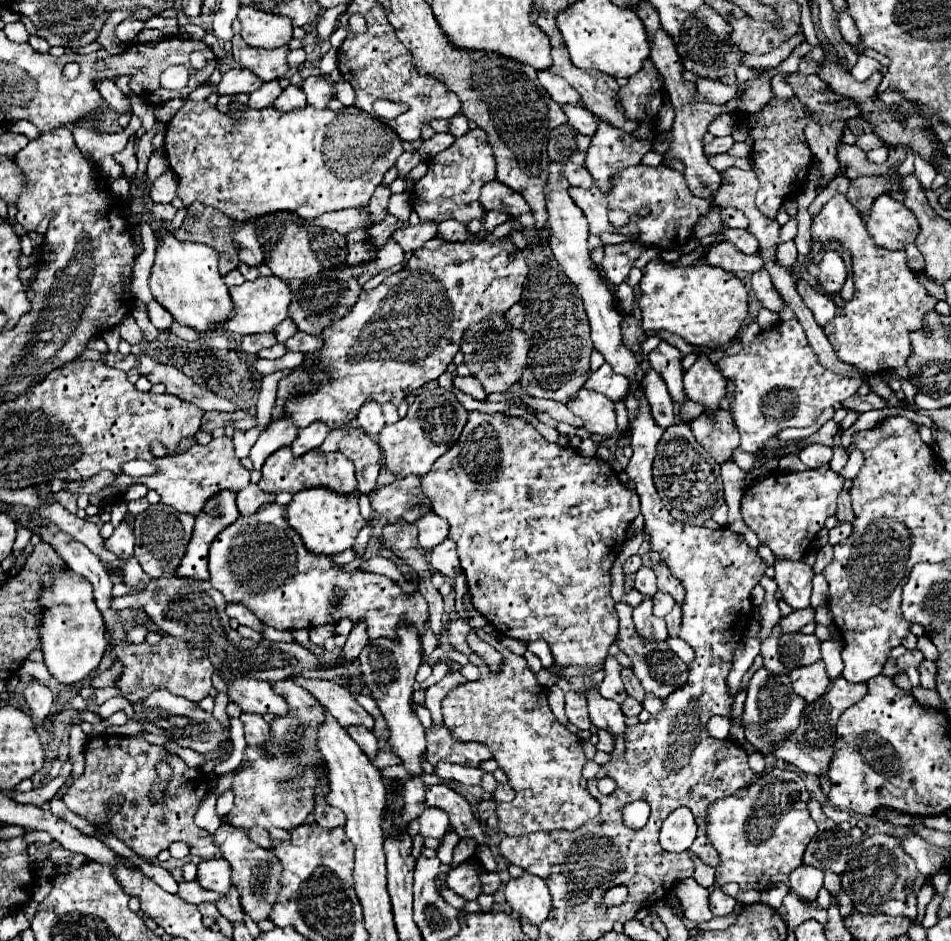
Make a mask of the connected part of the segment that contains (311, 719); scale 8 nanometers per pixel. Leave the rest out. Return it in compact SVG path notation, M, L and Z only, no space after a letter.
M294 680L274 682L272 690L290 702L290 716L276 718L272 722L272 748L246 746L242 770L234 778L234 808L224 818L234 826L250 828L284 828L292 830L300 826L314 806L314 784L316 774L312 772L312 762L316 760L316 728L324 720L318 702L310 692L298 686Z

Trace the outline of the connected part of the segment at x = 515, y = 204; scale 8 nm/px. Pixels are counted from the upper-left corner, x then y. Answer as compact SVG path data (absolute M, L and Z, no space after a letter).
M492 180L482 186L480 192L480 202L486 210L500 210L510 216L514 216L524 228L534 228L534 216L530 212L530 206L526 200L514 192L512 188L504 186L498 180Z

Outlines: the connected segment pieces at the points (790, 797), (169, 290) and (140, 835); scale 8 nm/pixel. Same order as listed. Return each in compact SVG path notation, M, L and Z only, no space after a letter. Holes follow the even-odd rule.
M774 768L762 774L750 786L744 798L730 796L726 800L718 800L718 804L710 808L706 830L708 830L712 846L720 854L720 864L716 866L716 884L736 882L740 890L764 890L768 888L768 884L788 882L790 872L794 872L794 868L802 864L802 854L808 842L812 840L812 836L816 834L816 824L810 818L810 810L808 810L810 792L808 790L800 792L800 782L804 780L796 772Z
M174 236L162 238L156 248L150 290L156 302L160 302L174 316L176 322L196 332L206 332L212 326L220 326L230 320L230 316L234 316L234 304L218 272L218 252L214 252L206 244L180 242Z
M100 734L94 736L86 742L84 748L84 774L78 776L74 780L74 784L68 788L68 792L64 794L64 804L78 816L86 818L92 824L102 824L102 820L106 820L106 804L110 802L110 798L114 796L122 796L124 804L122 808L118 808L118 812L114 812L114 816L110 816L110 832L120 838L128 848L132 848L140 858L156 858L162 850L166 850L172 842L180 840L186 842L188 846L194 846L194 854L204 858L218 858L218 844L214 844L214 836L202 828L198 828L194 824L194 814L198 812L198 806L202 804L202 800L208 796L210 792L210 778L200 770L200 768L190 768L180 756L170 754L164 746L154 746L148 744L142 736L110 736L110 734ZM160 762L166 762L172 768L172 776L166 788L166 796L162 800L152 800L150 792L154 782L158 780L156 774L156 766Z

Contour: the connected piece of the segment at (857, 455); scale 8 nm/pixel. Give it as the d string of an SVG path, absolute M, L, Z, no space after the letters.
M854 448L854 452L852 452L852 456L850 456L850 460L848 460L848 466L846 466L846 468L840 472L840 476L844 476L844 478L852 480L852 478L854 478L854 476L860 472L862 462L864 462L862 452L858 452L858 448Z

